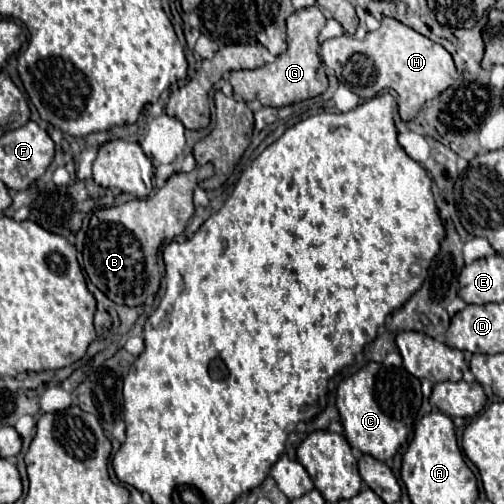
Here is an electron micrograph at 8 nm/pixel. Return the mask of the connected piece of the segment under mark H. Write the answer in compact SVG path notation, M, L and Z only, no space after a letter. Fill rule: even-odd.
M385 17L381 27L367 33L361 41L349 35L327 39L321 45L321 59L335 71L339 83L349 85L361 99L371 99L383 89L397 91L397 103L403 121L411 121L425 101L435 99L459 77L445 47L391 17Z

